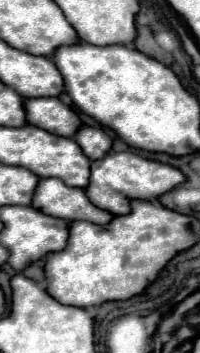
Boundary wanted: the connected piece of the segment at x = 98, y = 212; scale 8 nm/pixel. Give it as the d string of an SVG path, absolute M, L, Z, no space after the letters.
M54 177L38 181L32 197L32 207L66 221L84 219L96 225L106 225L112 219L112 213L106 213L88 201L84 189L68 187Z

